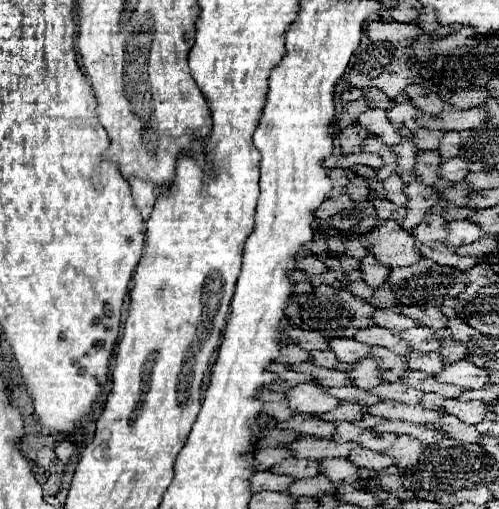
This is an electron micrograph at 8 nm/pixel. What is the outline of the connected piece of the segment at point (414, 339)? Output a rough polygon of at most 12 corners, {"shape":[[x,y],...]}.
{"shape":[[414,327],[400,335],[410,349],[422,353],[442,349],[430,327]]}

